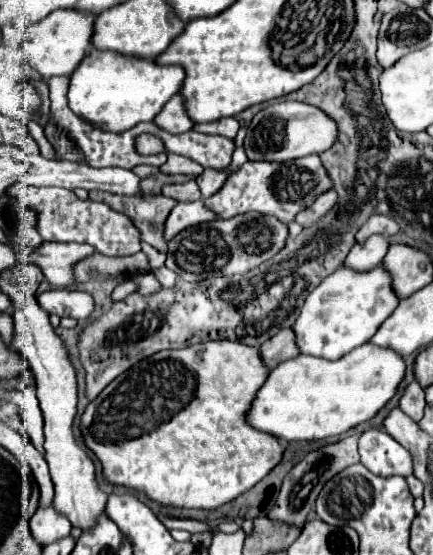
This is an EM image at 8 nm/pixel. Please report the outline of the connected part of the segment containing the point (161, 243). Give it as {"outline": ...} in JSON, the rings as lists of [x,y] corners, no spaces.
{"outline":[[[90,191],[92,201],[102,201],[114,211],[120,211],[132,219],[132,223],[138,227],[142,241],[150,243],[158,251],[166,251],[166,241],[162,239],[164,231],[164,221],[172,207],[176,205],[174,199],[164,197],[164,195],[132,195],[132,197],[122,197],[106,191]]]}

